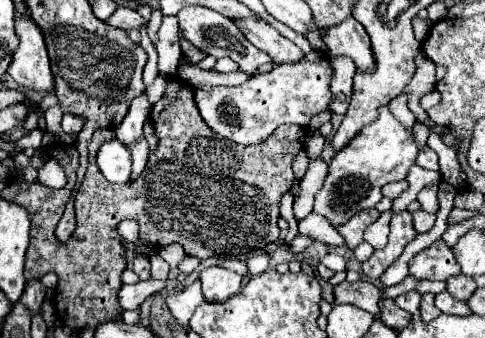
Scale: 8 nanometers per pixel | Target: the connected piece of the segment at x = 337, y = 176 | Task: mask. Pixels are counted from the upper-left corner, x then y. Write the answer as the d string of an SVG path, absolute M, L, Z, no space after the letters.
M388 105L378 109L378 119L374 125L368 125L350 141L340 153L334 155L332 165L328 167L328 177L324 187L318 191L314 201L314 211L328 217L332 225L348 221L354 213L374 207L382 199L382 185L406 179L410 167L416 163L418 143L412 129L406 129L390 111Z

